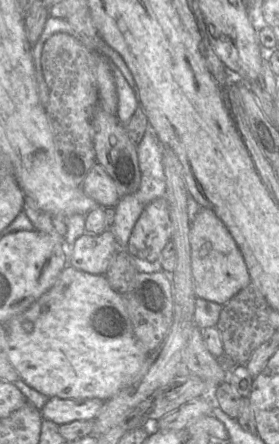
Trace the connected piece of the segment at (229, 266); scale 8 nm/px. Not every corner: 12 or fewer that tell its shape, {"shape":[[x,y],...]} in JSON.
{"shape":[[215,212],[190,228],[197,297],[226,304],[251,278]]}

